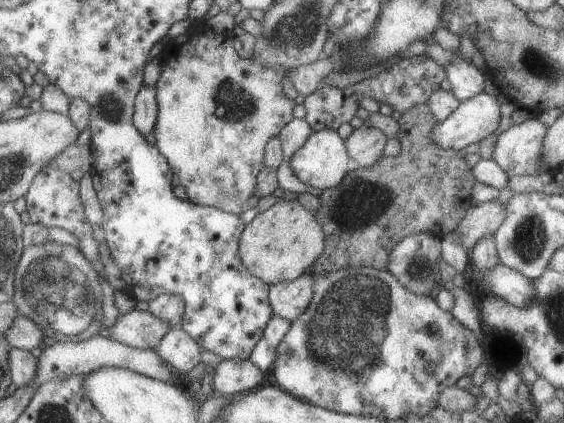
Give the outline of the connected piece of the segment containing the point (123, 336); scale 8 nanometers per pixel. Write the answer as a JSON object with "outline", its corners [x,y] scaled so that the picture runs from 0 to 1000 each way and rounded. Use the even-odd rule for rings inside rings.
{"outline":[[[232,733],[213,742],[193,773],[195,801],[245,825],[277,825],[280,809],[303,775],[270,740]]]}

